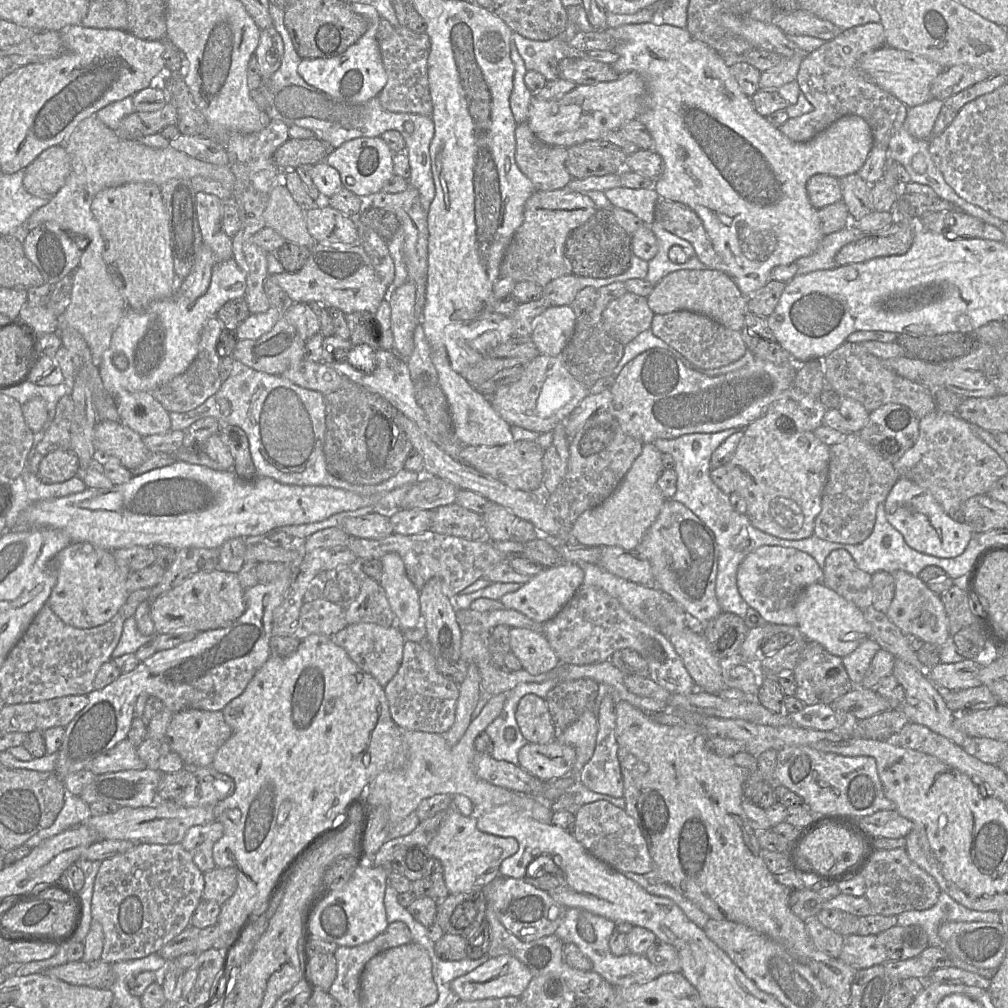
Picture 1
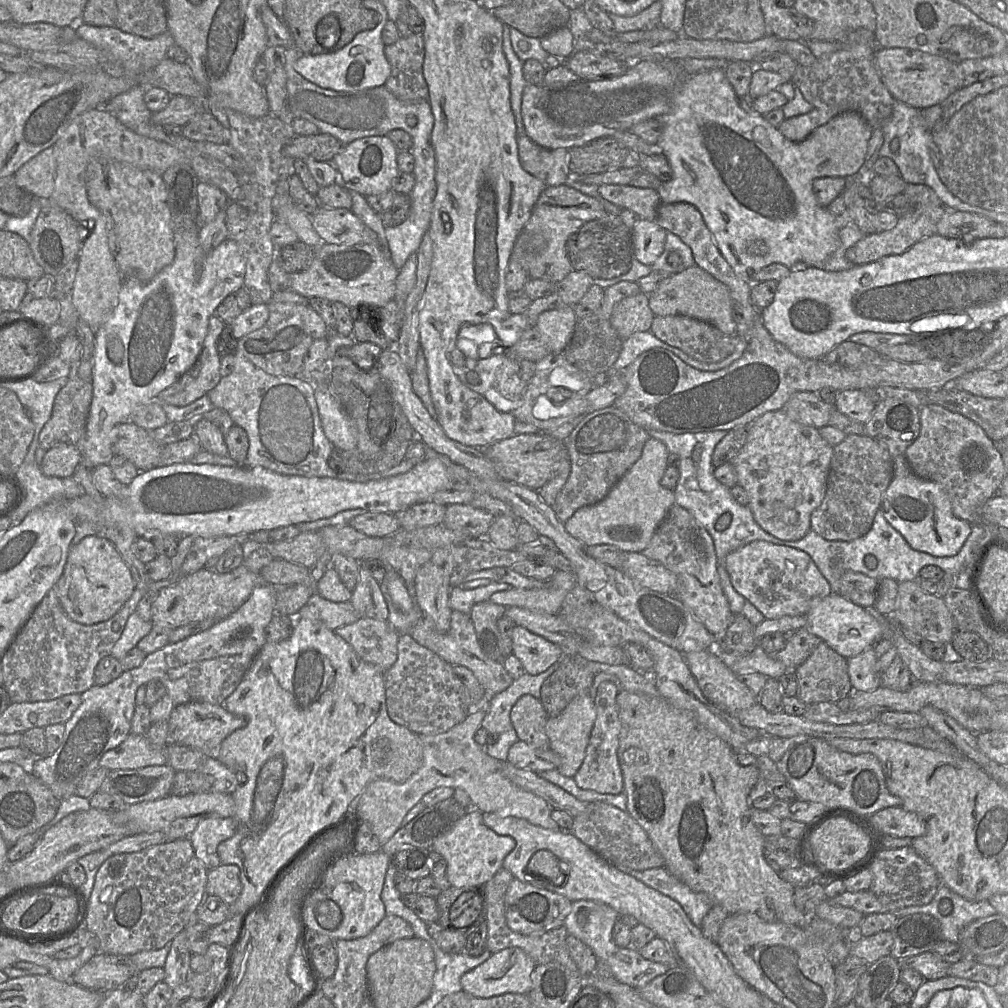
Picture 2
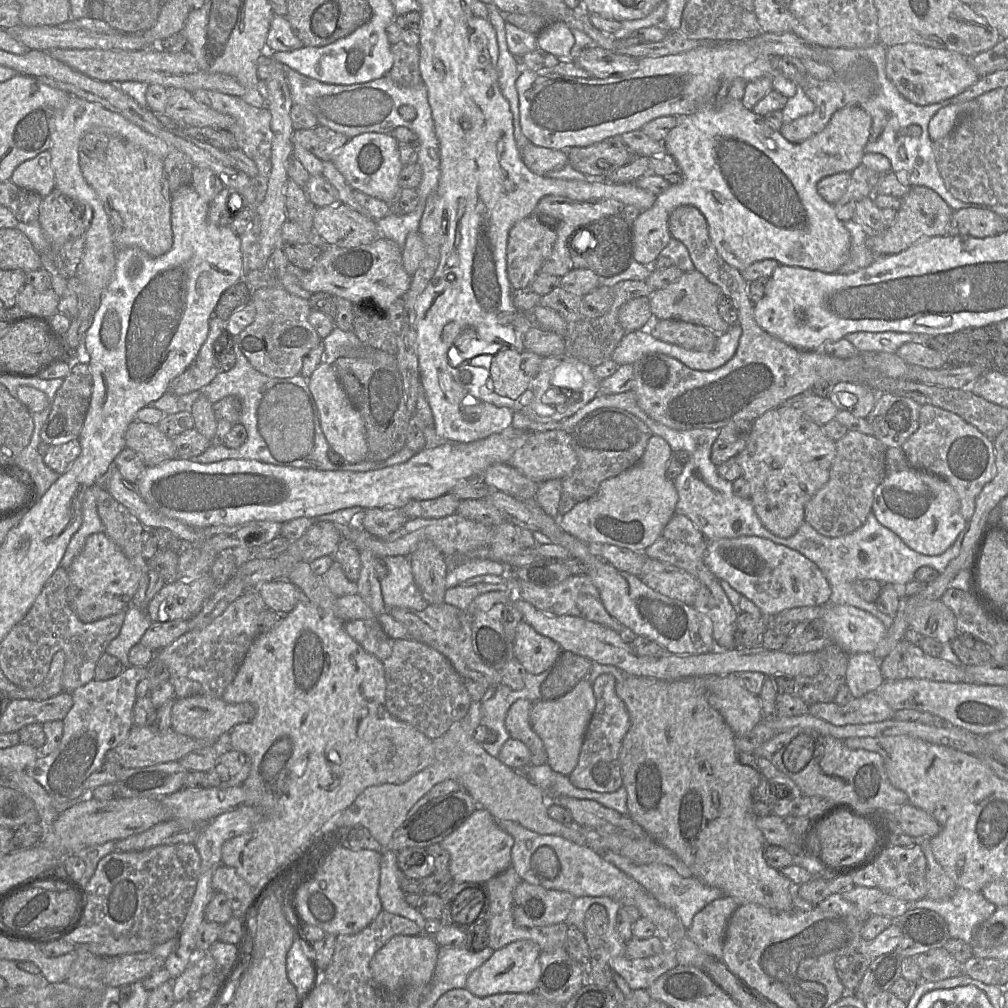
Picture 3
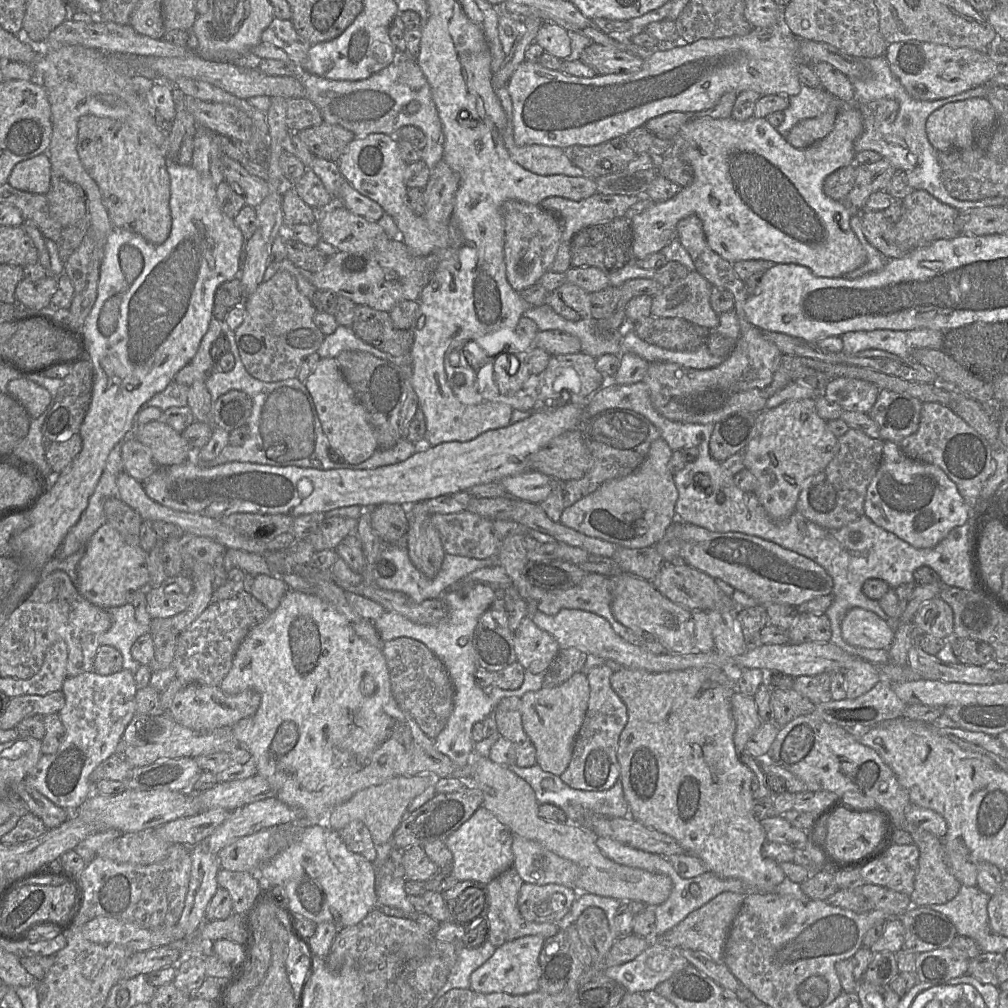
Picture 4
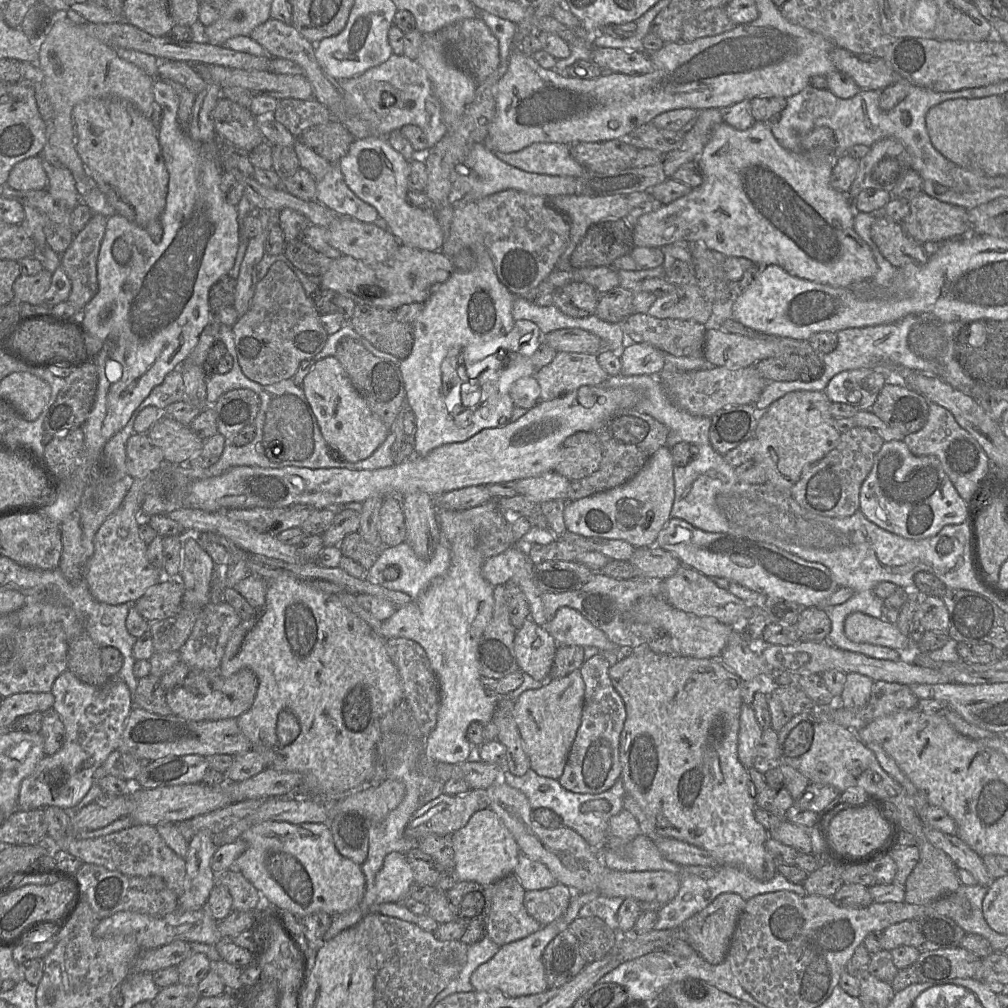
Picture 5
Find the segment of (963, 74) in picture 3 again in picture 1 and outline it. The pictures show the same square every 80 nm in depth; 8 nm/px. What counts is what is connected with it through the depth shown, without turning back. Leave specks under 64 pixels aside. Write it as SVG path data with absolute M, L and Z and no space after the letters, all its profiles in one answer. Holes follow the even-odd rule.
M883 46L863 55L859 66L872 81L886 92L894 95L907 108L919 106L932 99L931 84L943 71L937 63L924 56L889 46Z

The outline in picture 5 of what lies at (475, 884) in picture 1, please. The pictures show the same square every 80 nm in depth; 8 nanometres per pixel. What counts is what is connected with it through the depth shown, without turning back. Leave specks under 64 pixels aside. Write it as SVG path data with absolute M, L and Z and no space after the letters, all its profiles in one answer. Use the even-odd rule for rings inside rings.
M490 808L475 812L468 823L451 835L455 853L455 871L460 881L474 881L491 886L514 873L520 849L513 835Z

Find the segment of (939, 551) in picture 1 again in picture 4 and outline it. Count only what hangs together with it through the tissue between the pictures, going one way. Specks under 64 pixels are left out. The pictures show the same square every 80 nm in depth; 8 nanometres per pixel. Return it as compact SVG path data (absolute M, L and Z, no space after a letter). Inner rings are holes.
M884 441L879 469L867 488L864 513L915 548L935 547L953 528L970 519L969 507L956 484L940 467L909 458L891 441Z

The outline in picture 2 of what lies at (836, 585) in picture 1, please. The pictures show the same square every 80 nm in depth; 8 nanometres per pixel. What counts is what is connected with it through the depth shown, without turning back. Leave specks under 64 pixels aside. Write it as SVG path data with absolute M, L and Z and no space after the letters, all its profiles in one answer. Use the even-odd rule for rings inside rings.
M848 570L840 577L839 595L863 608L874 605L877 589L878 580L860 572Z

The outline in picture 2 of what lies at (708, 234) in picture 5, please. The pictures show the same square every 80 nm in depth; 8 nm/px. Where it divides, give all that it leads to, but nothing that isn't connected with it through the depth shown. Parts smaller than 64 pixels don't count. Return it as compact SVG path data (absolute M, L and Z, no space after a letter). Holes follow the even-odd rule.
M718 68L682 78L671 95L669 110L661 117L649 119L661 120L662 133L656 147L660 153L665 155L672 169L671 179L662 182L656 189L661 203L686 202L694 205L702 214L703 220L710 230L720 253L738 277L754 284L754 275L762 268L773 263L780 263L787 267L794 267L794 265L804 263L818 268L837 249L840 243L839 229L835 225L833 215L829 209L818 202L813 190L813 182L815 179L822 177L855 178L860 176L873 130L860 114L853 111L838 114L825 125L818 127L806 139L793 142L784 137L779 129L771 125L763 115L756 112L752 108L751 101L737 96L726 77L725 70ZM638 219L633 228L633 255L645 265L652 265L663 252L666 230L656 221Z

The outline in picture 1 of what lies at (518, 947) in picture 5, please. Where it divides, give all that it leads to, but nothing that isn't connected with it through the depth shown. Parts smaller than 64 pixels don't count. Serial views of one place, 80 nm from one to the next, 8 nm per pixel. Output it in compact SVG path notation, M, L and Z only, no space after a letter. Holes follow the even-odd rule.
M501 955L454 979L450 987L463 1001L521 997L532 978L517 958Z

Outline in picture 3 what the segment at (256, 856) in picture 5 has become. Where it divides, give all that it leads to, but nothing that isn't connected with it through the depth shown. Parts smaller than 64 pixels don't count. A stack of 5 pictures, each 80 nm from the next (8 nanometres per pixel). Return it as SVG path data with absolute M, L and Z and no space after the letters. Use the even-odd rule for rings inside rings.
M345 844L336 847L322 863L315 878L301 888L297 895L299 912L305 923L321 928L325 933L353 935L366 928L383 910L378 895L381 852L352 850Z

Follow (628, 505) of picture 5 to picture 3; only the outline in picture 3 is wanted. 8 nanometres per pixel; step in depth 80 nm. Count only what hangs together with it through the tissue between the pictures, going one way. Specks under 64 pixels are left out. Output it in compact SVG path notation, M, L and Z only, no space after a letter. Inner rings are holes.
M653 435L636 465L603 481L595 495L558 518L559 526L592 547L609 544L633 552L644 552L657 540L676 513L678 493L674 482L666 478L671 457L670 445L662 437Z

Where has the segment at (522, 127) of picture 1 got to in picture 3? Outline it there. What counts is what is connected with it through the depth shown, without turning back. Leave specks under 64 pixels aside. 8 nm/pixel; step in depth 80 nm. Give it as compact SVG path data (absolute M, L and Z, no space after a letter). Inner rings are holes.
M531 142L520 150L520 156L525 166L540 176L560 170L568 163L566 151L540 147Z

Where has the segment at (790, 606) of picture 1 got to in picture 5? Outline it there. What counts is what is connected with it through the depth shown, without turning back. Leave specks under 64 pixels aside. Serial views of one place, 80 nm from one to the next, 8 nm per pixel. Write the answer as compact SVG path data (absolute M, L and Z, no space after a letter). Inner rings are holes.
M680 518L669 519L655 545L675 555L682 565L705 576L724 578L757 592L761 598L777 597L802 608L821 606L839 587L832 572L821 563L806 561L765 542L705 532Z

